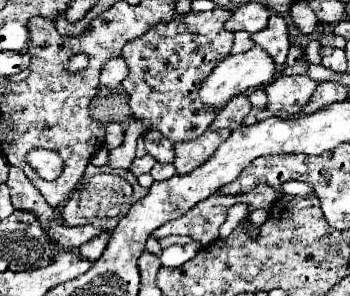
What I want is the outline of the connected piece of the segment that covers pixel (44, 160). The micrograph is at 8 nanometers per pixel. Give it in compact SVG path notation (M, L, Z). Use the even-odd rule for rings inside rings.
M36 148L28 153L27 161L46 181L56 180L62 174L62 158L58 156L58 152Z

